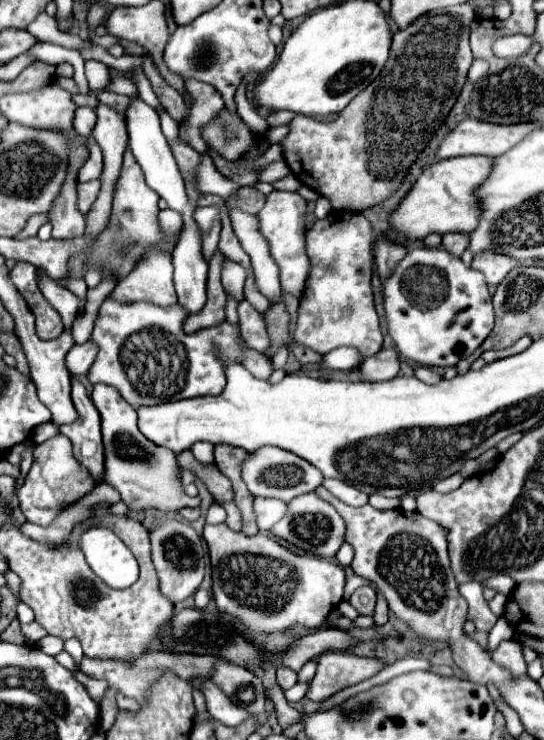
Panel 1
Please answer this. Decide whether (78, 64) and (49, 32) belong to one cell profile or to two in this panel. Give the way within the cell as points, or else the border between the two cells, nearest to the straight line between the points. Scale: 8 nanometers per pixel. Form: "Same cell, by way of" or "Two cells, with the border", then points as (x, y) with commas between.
Two cells, with the border (37, 41), (49, 42), (72, 50), (79, 49)

